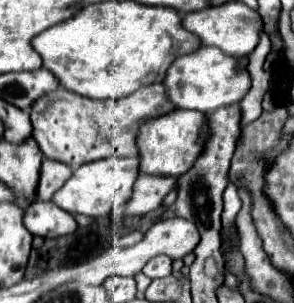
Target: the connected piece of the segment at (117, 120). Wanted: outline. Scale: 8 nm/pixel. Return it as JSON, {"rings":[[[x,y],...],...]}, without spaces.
{"rings":[[[164,84],[144,86],[134,94],[118,100],[92,100],[62,88],[32,106],[32,136],[38,142],[44,158],[78,168],[86,162],[108,156],[138,156],[140,124],[162,114],[170,114],[172,110],[174,104],[168,100]]]}

